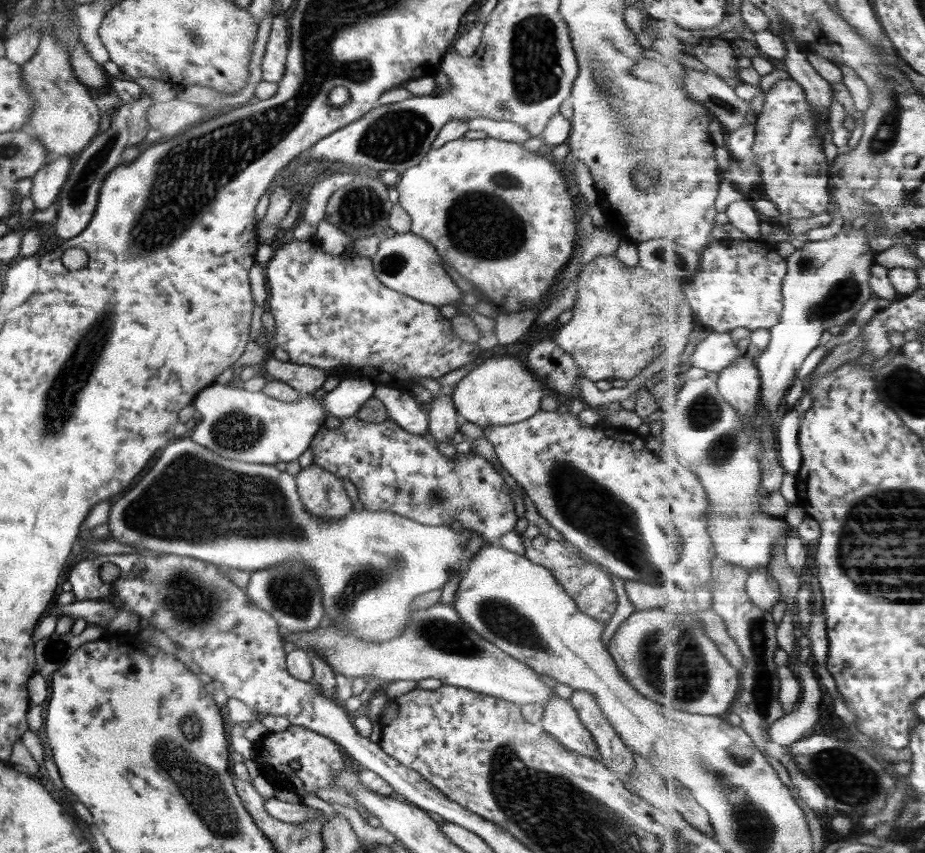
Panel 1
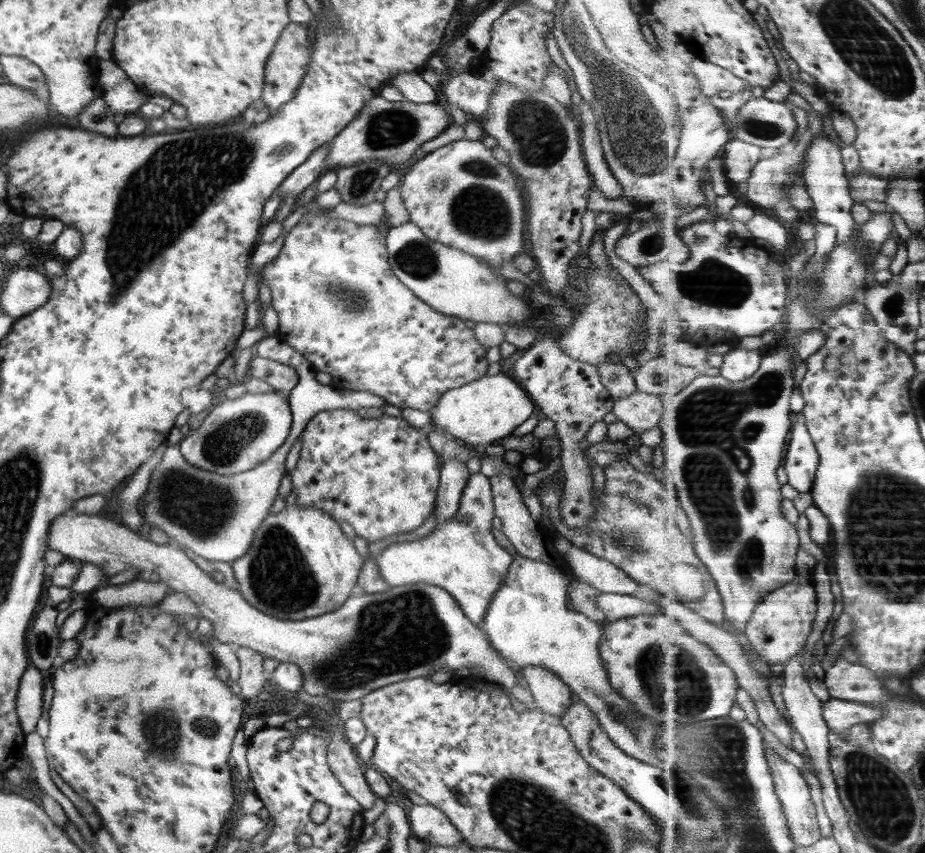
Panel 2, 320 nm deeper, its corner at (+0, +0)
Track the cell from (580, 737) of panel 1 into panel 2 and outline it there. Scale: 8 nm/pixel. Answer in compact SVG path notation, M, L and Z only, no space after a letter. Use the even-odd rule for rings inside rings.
M524 666L520 677L526 680L538 710L560 718L573 704L571 690L542 666Z

